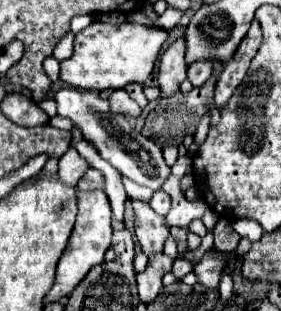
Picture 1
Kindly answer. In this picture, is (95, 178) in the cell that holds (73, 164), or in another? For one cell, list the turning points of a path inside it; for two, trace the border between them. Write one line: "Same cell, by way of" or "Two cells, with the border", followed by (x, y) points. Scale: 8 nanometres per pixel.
Two cells, with the border (76, 188), (77, 183), (80, 181), (80, 178), (83, 178), (83, 175), (86, 173), (86, 170), (89, 167)

